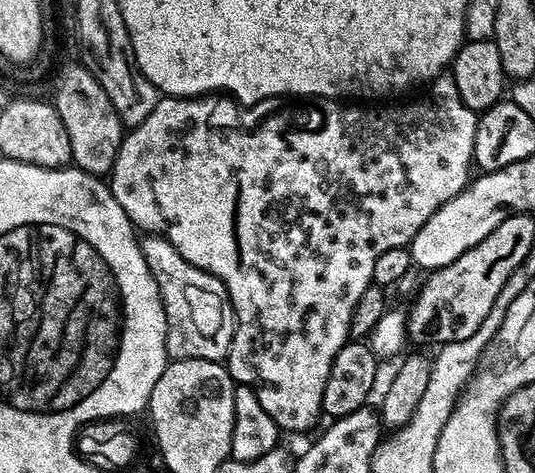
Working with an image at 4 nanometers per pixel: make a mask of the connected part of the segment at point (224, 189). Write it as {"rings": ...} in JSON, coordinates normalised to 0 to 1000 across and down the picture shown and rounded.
{"rings":[[[822,161],[804,175],[798,207],[791,207],[785,216],[776,216],[770,224],[746,224],[735,228],[735,245],[742,258],[716,258],[712,245],[705,245],[701,233],[671,230],[667,245],[660,258],[671,258],[671,279],[675,266],[679,275],[690,271],[686,279],[701,275],[701,317],[693,317],[690,300],[686,300],[686,326],[671,330],[671,351],[637,351],[637,338],[619,338],[615,330],[600,330],[600,304],[596,304],[596,321],[589,313],[589,220],[566,220],[570,224],[521,224],[514,233],[514,241],[447,241],[449,226],[437,214],[417,211],[424,216],[394,216],[387,211],[351,211],[348,207],[323,207],[318,203],[299,205],[297,218],[286,228],[286,237],[279,237],[279,245],[271,245],[271,254],[262,266],[239,273],[236,277],[230,302],[222,315],[222,328],[215,340],[215,351],[207,357],[204,370],[204,391],[211,414],[219,423],[219,431],[226,431],[226,440],[241,457],[241,465],[262,488],[273,490],[282,499],[295,499],[316,507],[316,516],[323,516],[323,524],[331,524],[331,533],[338,533],[338,541],[346,541],[346,550],[353,550],[353,558],[361,558],[368,567],[376,567],[383,575],[391,575],[398,584],[406,584],[417,594],[417,607],[424,613],[424,624],[432,630],[432,649],[439,655],[439,708],[432,721],[432,734],[421,759],[424,784],[432,789],[432,797],[439,801],[449,816],[467,816],[475,820],[480,846],[488,846],[488,863],[495,863],[495,871],[503,871],[503,879],[521,899],[523,911],[536,909],[574,909],[587,896],[604,875],[604,839],[607,837],[607,812],[615,803],[615,786],[622,778],[622,761],[630,753],[630,744],[637,744],[637,736],[649,729],[652,721],[654,681],[660,677],[662,653],[667,651],[669,634],[675,632],[677,619],[697,600],[693,588],[701,579],[701,560],[707,558],[708,545],[721,541],[729,529],[746,529],[766,522],[768,510],[779,499],[779,490],[787,490],[791,476],[802,465],[802,457],[809,457],[809,448],[817,448],[817,440],[830,436],[839,423],[847,423],[847,414],[854,414],[877,391],[877,378],[882,374],[884,336],[888,330],[888,268],[892,264],[890,235],[879,233],[869,220],[869,211],[862,211],[862,195],[854,195],[854,178],[849,163]]]}

